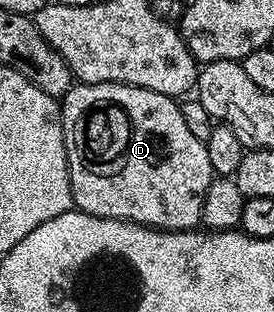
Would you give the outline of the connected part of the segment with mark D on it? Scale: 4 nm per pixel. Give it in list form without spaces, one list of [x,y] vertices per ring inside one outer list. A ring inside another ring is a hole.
[[[82,82],[74,84],[67,91],[65,97],[60,99],[61,123],[63,124],[63,136],[65,137],[65,151],[69,161],[69,179],[71,180],[71,196],[73,205],[78,210],[91,216],[100,218],[114,218],[124,222],[137,222],[140,226],[151,226],[154,230],[196,230],[201,226],[201,213],[203,212],[203,200],[207,196],[207,188],[215,177],[211,168],[211,160],[207,156],[207,148],[203,142],[195,140],[191,136],[187,124],[183,121],[183,112],[180,105],[174,99],[159,92],[151,92],[147,88],[128,86],[118,82]]]

